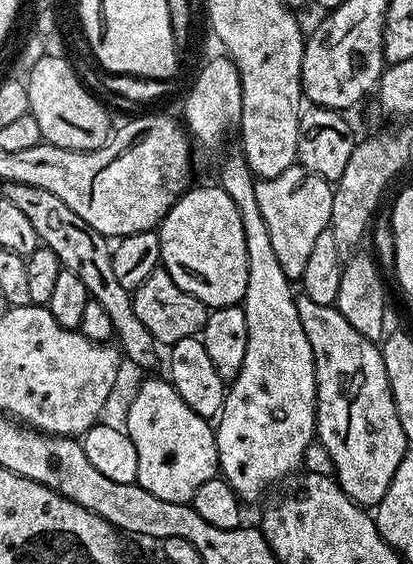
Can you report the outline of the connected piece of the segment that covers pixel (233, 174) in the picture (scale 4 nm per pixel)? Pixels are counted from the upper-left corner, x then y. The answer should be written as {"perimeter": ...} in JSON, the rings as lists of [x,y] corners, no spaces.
{"perimeter":[[[233,148],[220,166],[218,185],[226,192],[226,196],[230,196],[230,200],[234,200],[234,208],[238,208],[238,216],[242,216],[242,232],[246,232],[248,275],[246,296],[242,305],[246,316],[248,339],[246,360],[242,360],[238,376],[231,379],[227,387],[224,407],[220,409],[214,429],[220,461],[219,473],[228,481],[230,488],[234,488],[234,492],[244,504],[258,501],[275,482],[288,477],[291,479],[303,467],[304,454],[316,438],[314,352],[310,348],[310,340],[306,340],[306,328],[302,328],[302,320],[298,320],[297,295],[292,294],[293,283],[286,276],[286,272],[282,272],[282,264],[278,264],[278,255],[274,253],[274,248],[270,244],[270,231],[266,229],[266,220],[262,220],[262,211],[258,208],[258,196],[254,196],[257,181],[256,175],[250,172],[250,164],[246,164],[244,151]]]}

